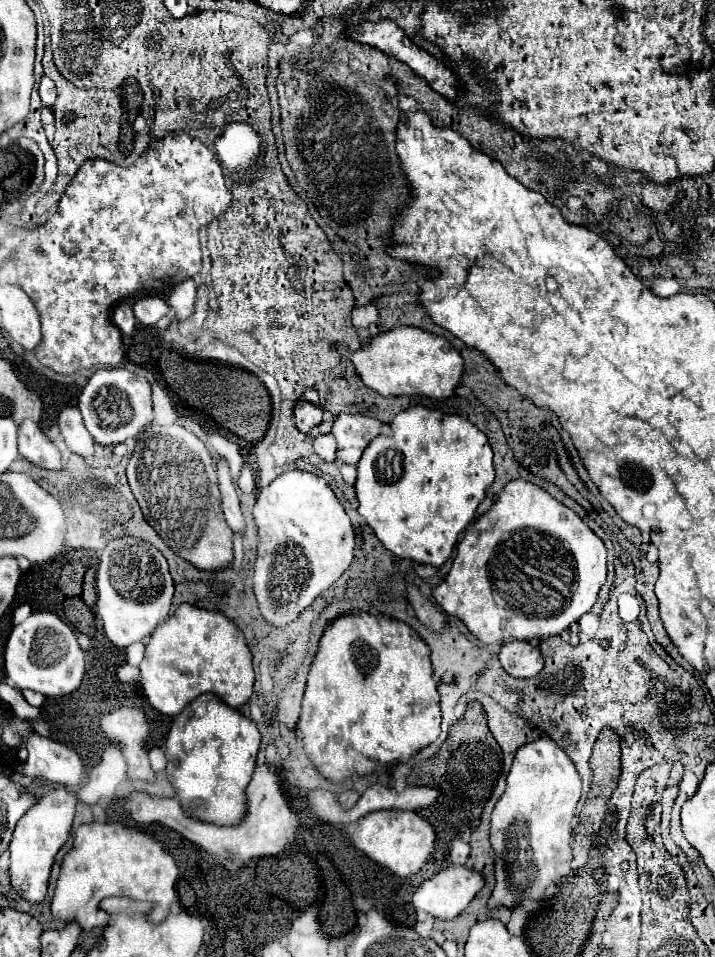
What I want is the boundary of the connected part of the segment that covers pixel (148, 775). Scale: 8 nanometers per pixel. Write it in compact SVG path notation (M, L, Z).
M136 708L114 710L112 714L104 716L102 728L112 742L122 744L122 752L128 762L128 778L144 782L154 780L154 772L146 756L148 724L144 712Z

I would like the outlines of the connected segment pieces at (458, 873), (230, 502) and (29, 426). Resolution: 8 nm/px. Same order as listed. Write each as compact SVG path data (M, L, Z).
M448 866L434 878L426 880L414 892L414 906L436 918L452 920L464 912L470 900L484 888L484 876L480 870L466 866Z
M224 458L218 462L218 482L220 482L220 492L222 492L222 506L224 506L226 522L232 528L232 532L244 534L246 532L246 522L244 522L242 512L240 512L240 500L238 500L236 488L234 488L232 478L230 478L228 462Z
M24 422L18 430L18 452L34 466L62 470L62 454L34 422Z

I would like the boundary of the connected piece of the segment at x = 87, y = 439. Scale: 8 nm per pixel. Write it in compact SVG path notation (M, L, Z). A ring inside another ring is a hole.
M66 406L62 408L60 416L58 416L58 426L64 434L64 440L66 440L66 446L82 456L82 458L90 458L94 456L94 440L92 436L86 432L84 424L82 424L82 416L78 412L76 406Z

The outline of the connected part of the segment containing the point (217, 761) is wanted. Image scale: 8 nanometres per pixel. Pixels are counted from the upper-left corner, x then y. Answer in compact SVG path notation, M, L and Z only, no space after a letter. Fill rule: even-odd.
M214 694L192 700L172 722L166 738L166 774L184 812L218 826L238 826L246 816L246 786L256 766L260 732L238 710L224 706Z

